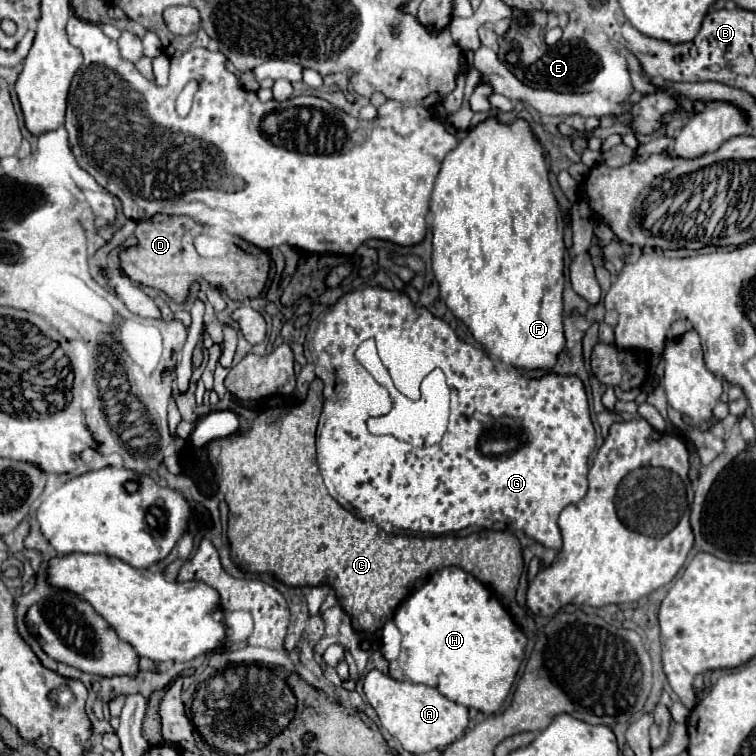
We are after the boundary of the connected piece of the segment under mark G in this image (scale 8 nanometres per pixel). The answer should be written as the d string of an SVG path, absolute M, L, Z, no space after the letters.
M364 288L364 290L348 292L342 298L338 298L328 308L326 316L320 320L318 330L314 334L312 346L314 346L314 354L316 354L316 376L324 382L324 408L322 408L318 430L316 430L318 468L320 468L322 478L334 486L336 494L342 500L346 500L360 514L362 520L390 522L392 526L402 528L402 530L434 536L460 532L460 530L464 530L464 528L468 528L472 524L478 524L482 528L499 528L500 531L508 529L508 531L516 532L516 530L522 530L528 538L534 538L536 542L544 544L546 548L560 550L562 536L560 536L560 528L556 524L558 522L558 514L568 504L578 502L578 500L582 500L586 496L586 492L588 492L588 480L586 480L586 476L588 476L588 456L592 454L592 450L596 446L596 434L594 434L594 426L592 426L592 420L590 420L586 390L584 390L584 384L580 382L578 376L546 374L542 378L524 378L524 376L514 374L514 372L496 372L492 360L486 356L484 350L476 348L476 346L470 346L466 342L460 342L456 332L448 326L448 323L441 318L432 316L426 308L416 308L402 290L386 290L386 288Z

